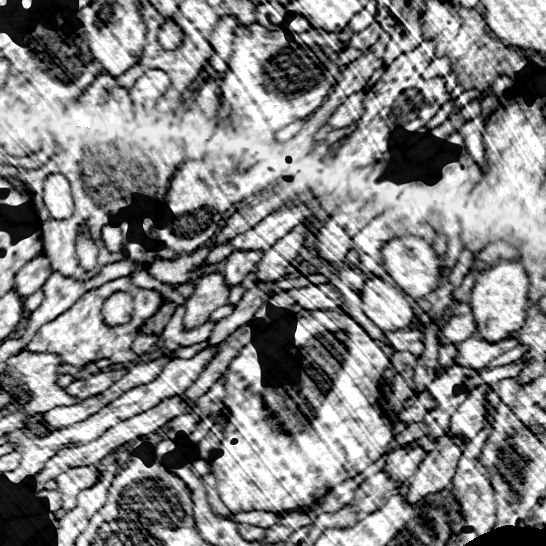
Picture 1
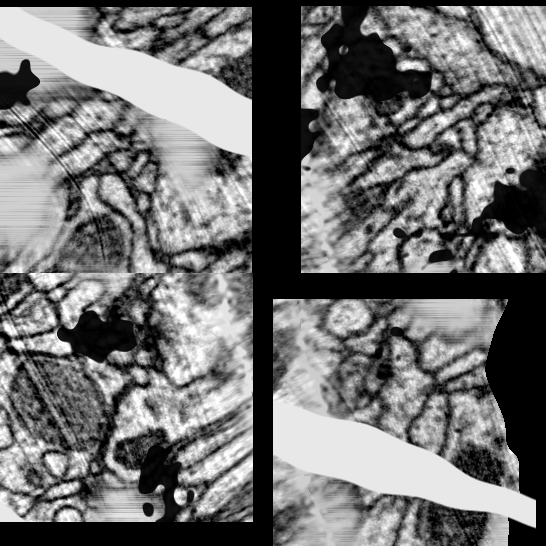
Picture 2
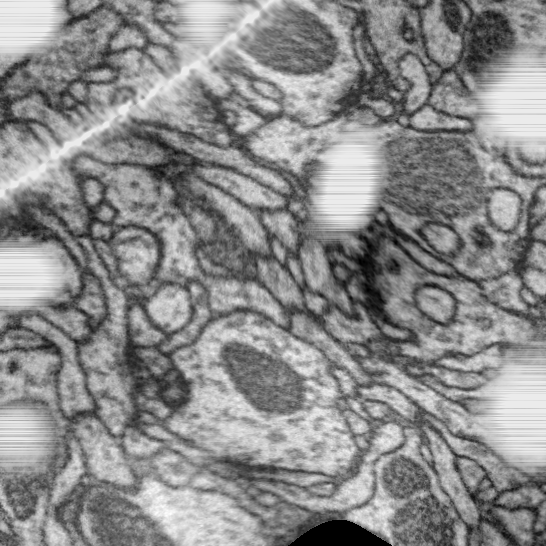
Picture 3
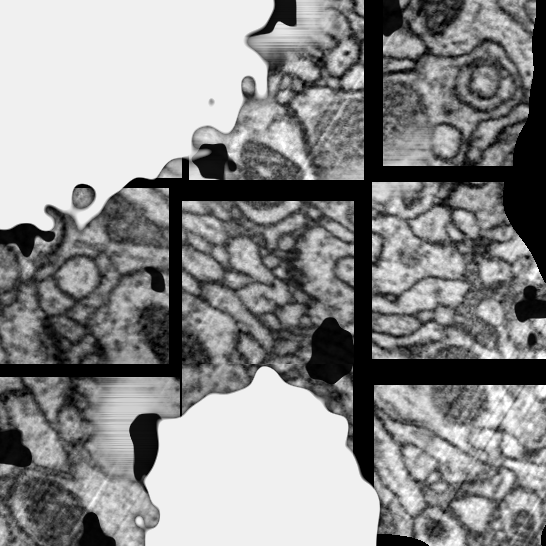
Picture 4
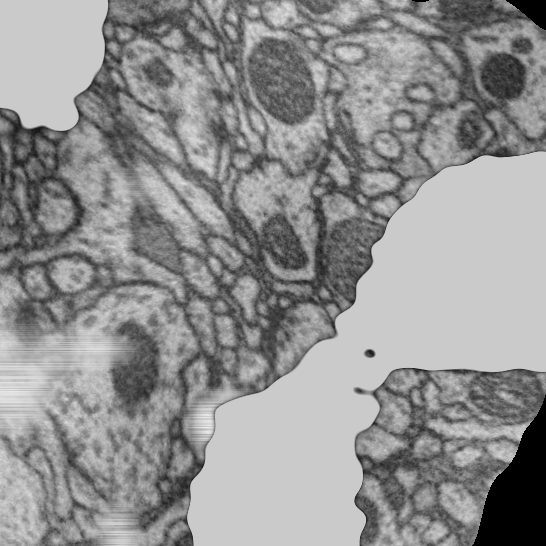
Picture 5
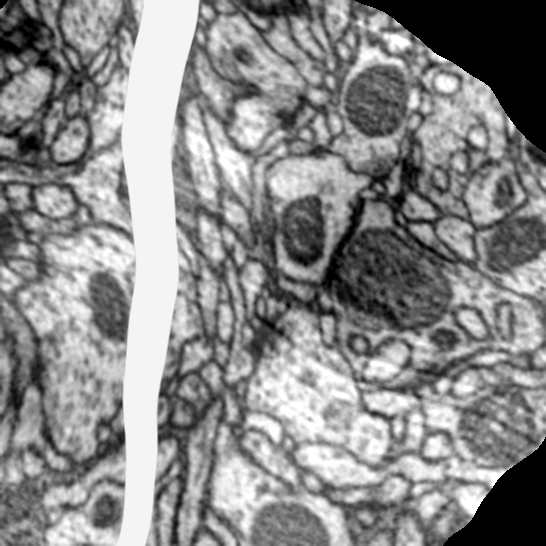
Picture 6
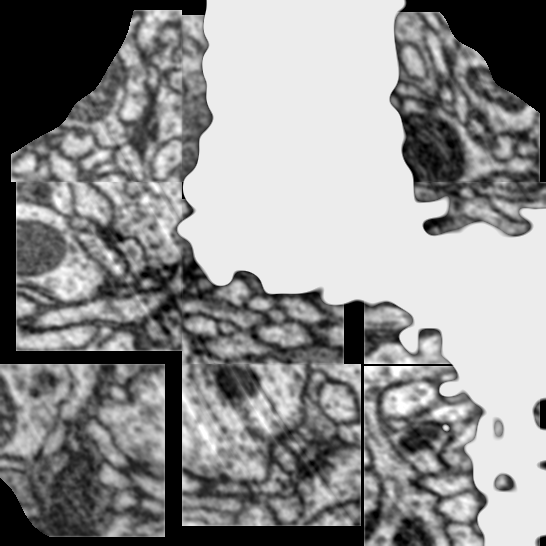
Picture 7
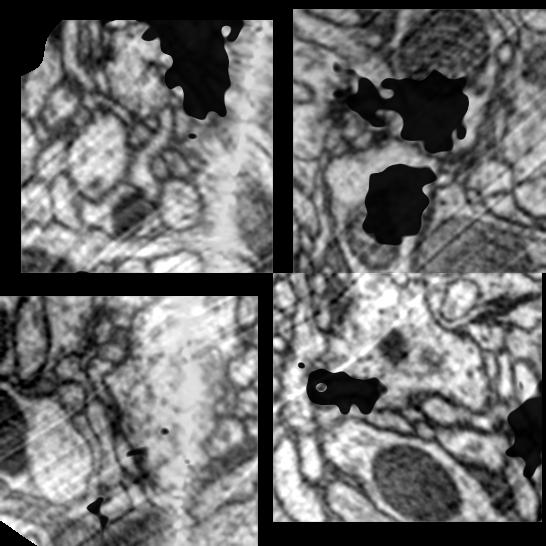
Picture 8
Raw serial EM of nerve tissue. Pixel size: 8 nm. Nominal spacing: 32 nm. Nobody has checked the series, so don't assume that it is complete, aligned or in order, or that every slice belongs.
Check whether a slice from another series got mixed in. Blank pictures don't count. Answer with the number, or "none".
none

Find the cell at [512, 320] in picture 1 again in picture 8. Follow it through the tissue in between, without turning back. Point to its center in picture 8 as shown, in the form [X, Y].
[98, 155]

